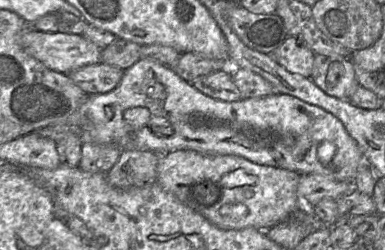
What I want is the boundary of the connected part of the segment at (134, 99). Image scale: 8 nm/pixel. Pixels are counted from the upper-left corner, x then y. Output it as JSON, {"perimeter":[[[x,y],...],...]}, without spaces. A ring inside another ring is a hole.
{"perimeter":[[[142,58],[124,71],[118,86],[105,94],[90,94],[67,124],[39,130],[40,136],[57,141],[67,134],[77,135],[82,143],[107,145],[123,151],[151,151],[159,155],[191,150],[207,155],[237,155],[259,165],[320,174],[337,181],[352,182],[362,165],[367,164],[357,142],[343,123],[324,109],[294,96],[274,93],[265,97],[225,102],[204,95],[171,68]]]}

